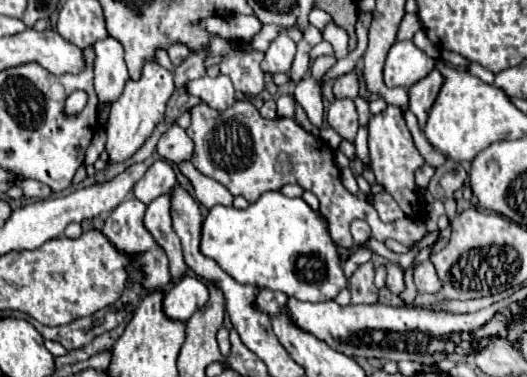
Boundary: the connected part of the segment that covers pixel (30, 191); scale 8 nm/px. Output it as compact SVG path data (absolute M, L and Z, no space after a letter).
M18 180L16 186L22 188L24 198L48 198L52 194L52 190L38 180Z

